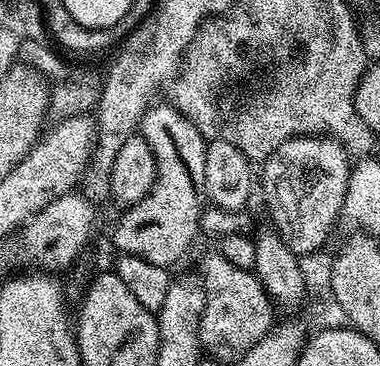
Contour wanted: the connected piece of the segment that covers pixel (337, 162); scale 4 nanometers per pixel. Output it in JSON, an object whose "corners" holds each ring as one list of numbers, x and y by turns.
{"corners":[[298,135,296,139,285,141,268,159,262,160,263,199,267,202,270,226,285,241,285,245,297,256,311,255,327,239,331,226,341,219,343,198,347,192,347,178,353,168,352,160,336,139,322,135]]}

